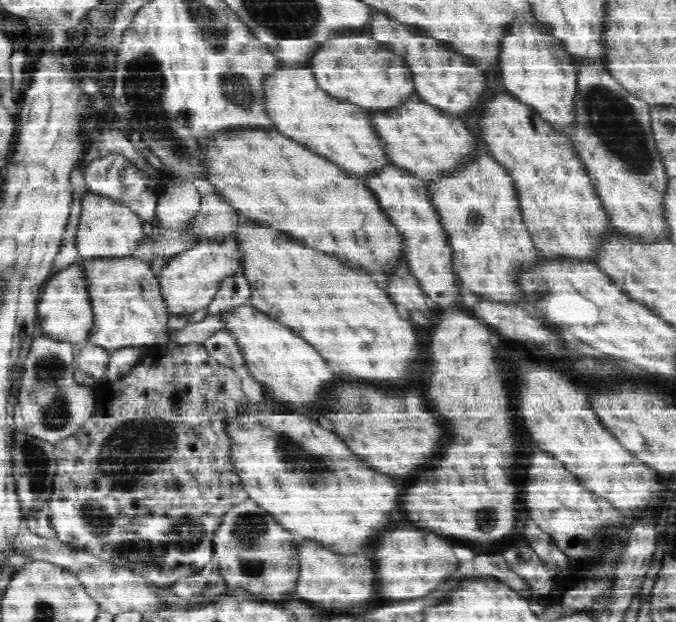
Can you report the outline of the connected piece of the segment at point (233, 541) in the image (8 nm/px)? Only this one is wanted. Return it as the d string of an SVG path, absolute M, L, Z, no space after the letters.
M252 498L244 500L242 504L236 504L228 510L222 526L216 536L216 554L220 558L220 570L226 574L226 580L230 586L242 586L254 594L284 594L297 588L300 576L300 544L303 540L300 536L294 536L290 530L276 522L272 514L268 514L266 508L256 504Z

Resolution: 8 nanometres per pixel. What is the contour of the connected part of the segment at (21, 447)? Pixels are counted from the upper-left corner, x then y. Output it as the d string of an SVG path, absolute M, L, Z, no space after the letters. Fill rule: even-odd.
M14 430L9 438L8 449L12 460L12 478L20 502L20 512L24 522L42 512L52 498L54 492L54 478L56 478L56 458L54 458L54 444L42 438L31 436L22 431Z

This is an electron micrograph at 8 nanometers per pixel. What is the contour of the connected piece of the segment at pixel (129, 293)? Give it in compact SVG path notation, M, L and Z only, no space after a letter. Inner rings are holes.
M140 256L85 259L91 280L95 327L90 341L112 352L126 345L163 345L171 341L171 312L164 297L160 276Z

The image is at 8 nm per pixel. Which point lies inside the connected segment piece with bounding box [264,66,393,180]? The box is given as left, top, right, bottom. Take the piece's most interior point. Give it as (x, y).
(344, 133)

